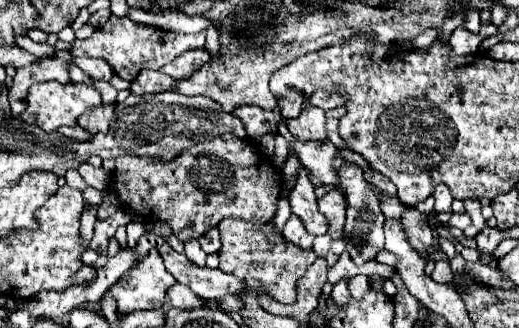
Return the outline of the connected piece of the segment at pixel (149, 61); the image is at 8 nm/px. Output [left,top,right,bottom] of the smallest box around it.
[71,18,206,80]

